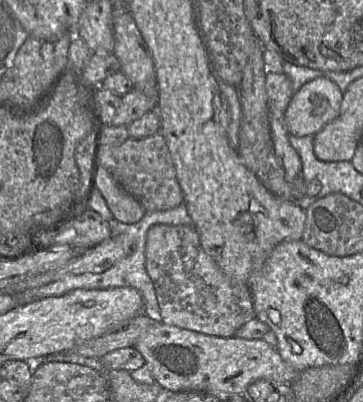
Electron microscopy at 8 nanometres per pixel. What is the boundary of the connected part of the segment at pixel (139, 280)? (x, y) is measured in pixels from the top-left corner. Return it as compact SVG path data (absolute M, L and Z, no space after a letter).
M97 189L93 192L88 209L99 213L102 218L109 223L112 234L111 236L120 236L124 234L129 235L134 243L134 252L129 256L121 258L104 272L67 275L44 286L16 295L20 295L20 300L24 300L27 303L45 297L62 296L76 289L109 289L117 287L132 287L138 290L142 295L143 309L141 313L154 319L159 319L160 308L157 301L156 291L152 279L146 270L145 247L147 233L149 228L155 224L192 225L192 219L188 214L185 203L183 202L179 206L169 210L146 212L140 221L134 224L125 224L114 218L102 194Z

